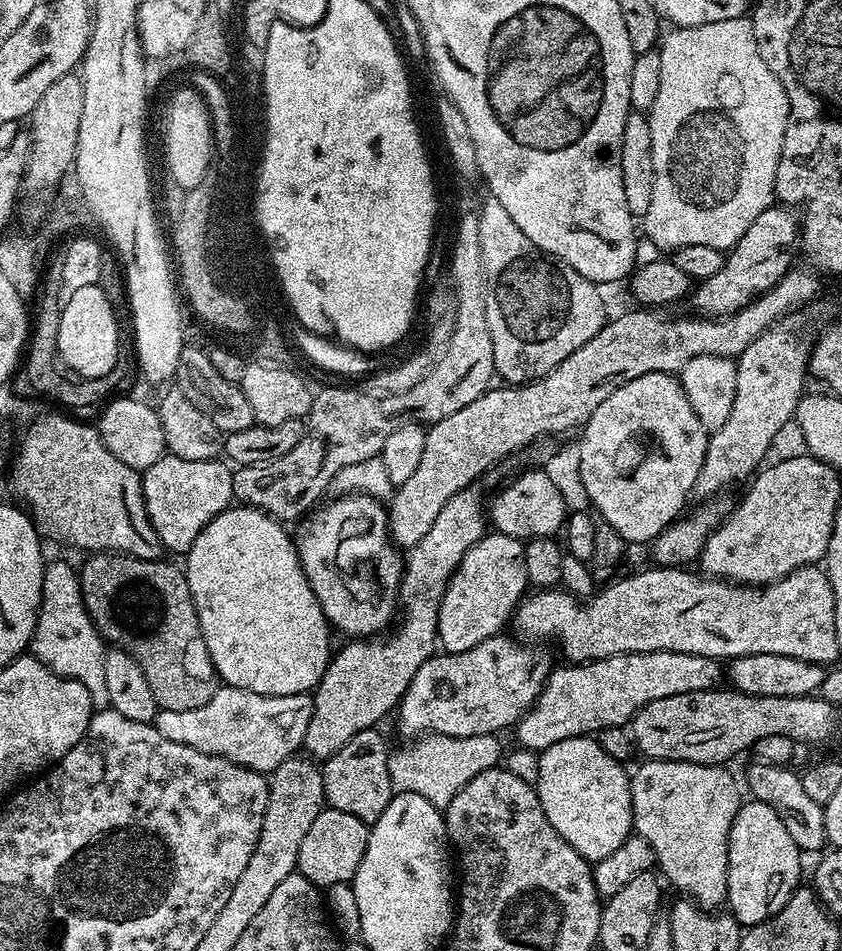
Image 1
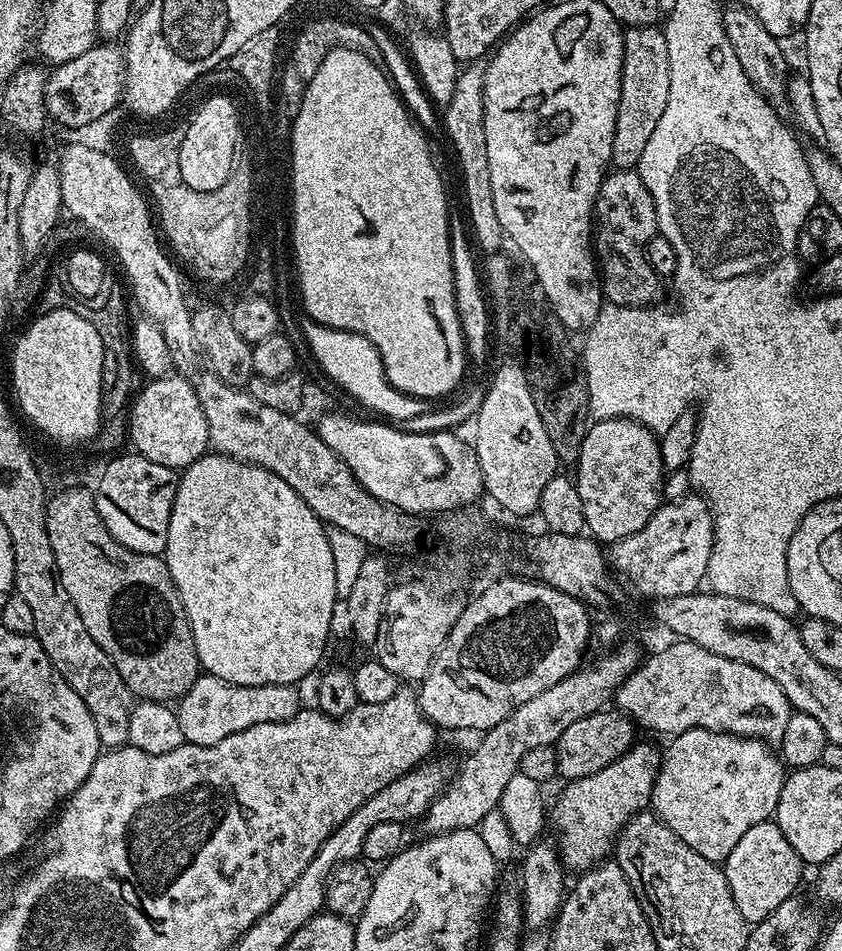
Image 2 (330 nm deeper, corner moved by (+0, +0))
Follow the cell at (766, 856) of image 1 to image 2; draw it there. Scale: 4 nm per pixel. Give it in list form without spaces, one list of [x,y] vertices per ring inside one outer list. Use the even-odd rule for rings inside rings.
[[[775,819],[763,820],[758,822],[758,826],[750,826],[750,830],[742,834],[738,846],[730,850],[722,867],[726,882],[730,882],[730,894],[734,894],[734,906],[738,906],[742,918],[752,926],[774,914],[782,902],[797,895],[800,875],[806,871],[800,855],[794,846],[790,846],[790,842],[786,842],[786,834],[782,834]]]

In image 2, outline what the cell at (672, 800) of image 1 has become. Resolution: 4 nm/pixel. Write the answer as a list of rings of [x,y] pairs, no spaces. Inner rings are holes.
[[[705,728],[680,732],[667,743],[668,749],[663,749],[660,773],[654,782],[651,811],[662,823],[670,826],[670,830],[674,830],[674,834],[678,834],[678,838],[690,846],[690,850],[698,850],[698,854],[707,860],[723,862],[728,859],[730,850],[738,846],[742,834],[746,834],[750,826],[758,826],[758,822],[775,817],[786,775],[785,765],[779,755],[761,740],[711,732]]]

